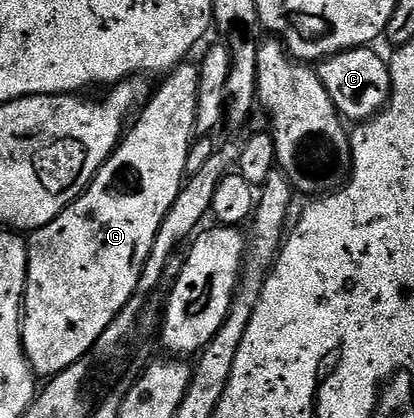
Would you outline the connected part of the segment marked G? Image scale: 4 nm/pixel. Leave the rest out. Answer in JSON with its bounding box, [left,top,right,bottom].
[21,62,200,378]

